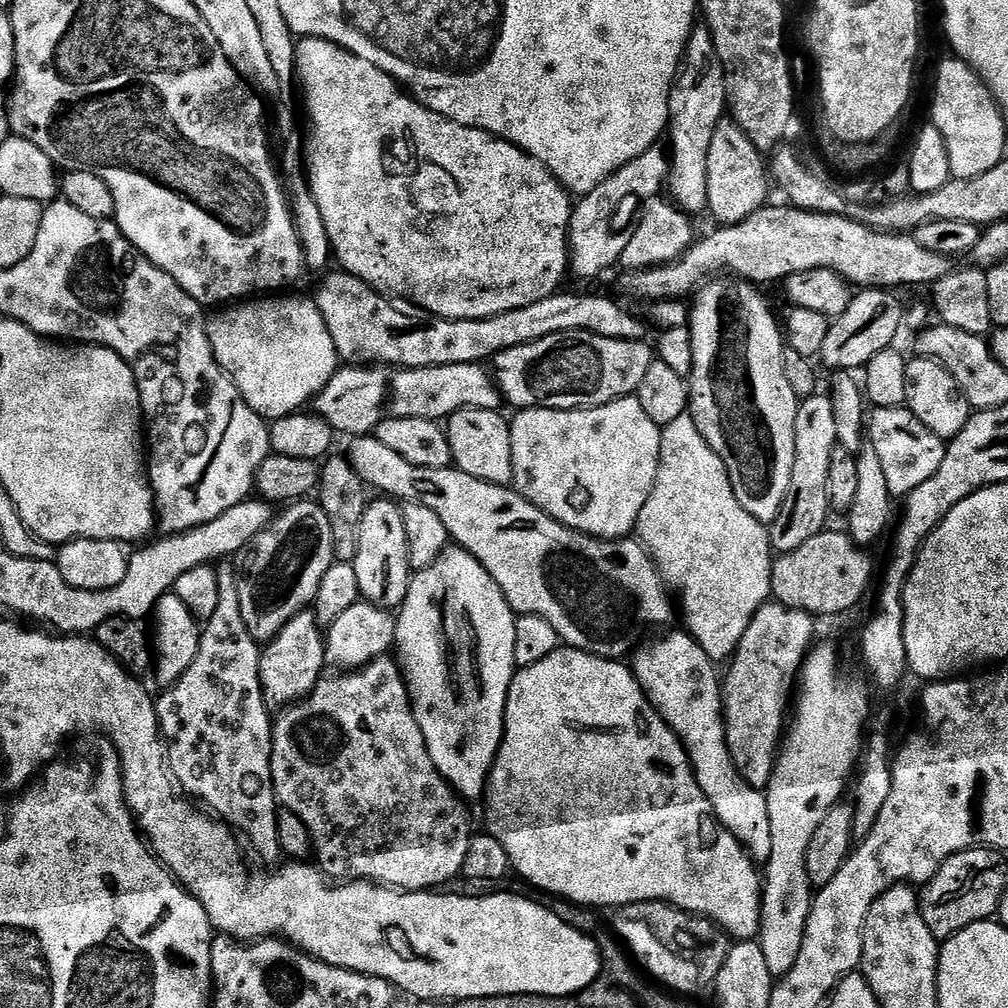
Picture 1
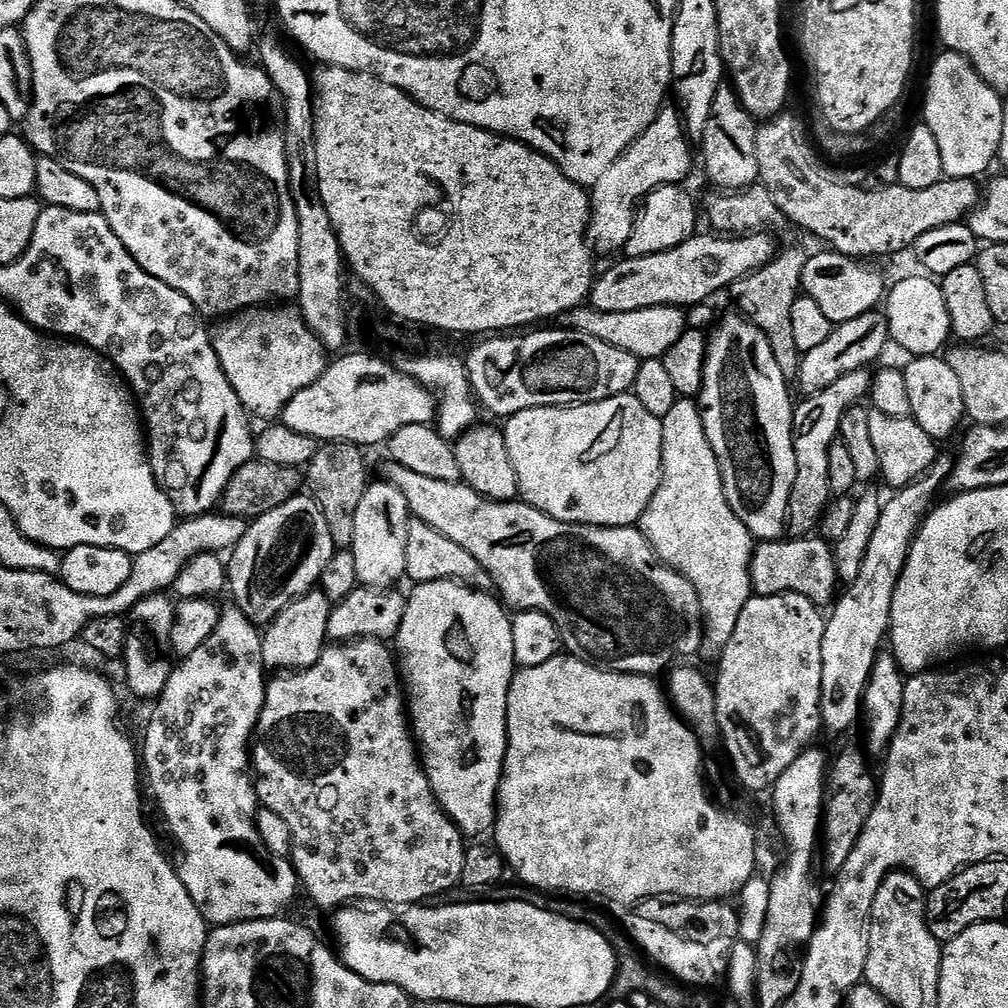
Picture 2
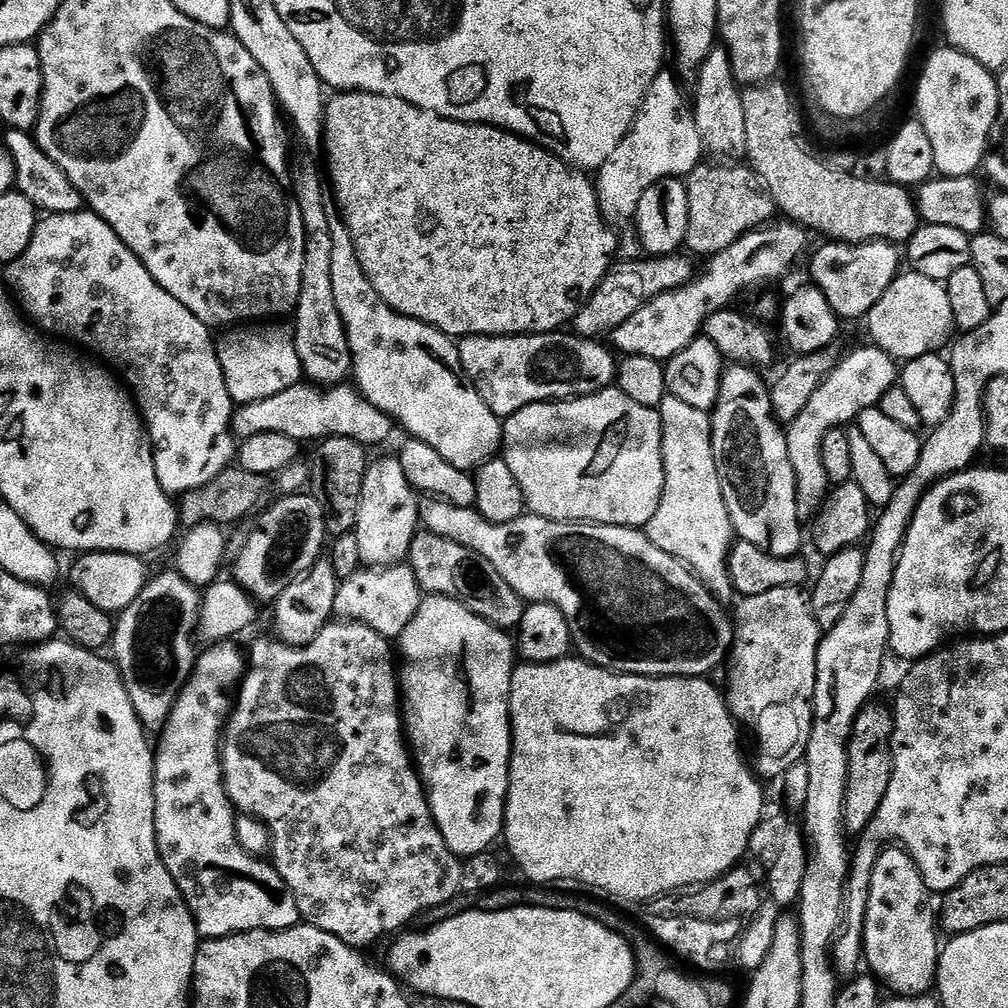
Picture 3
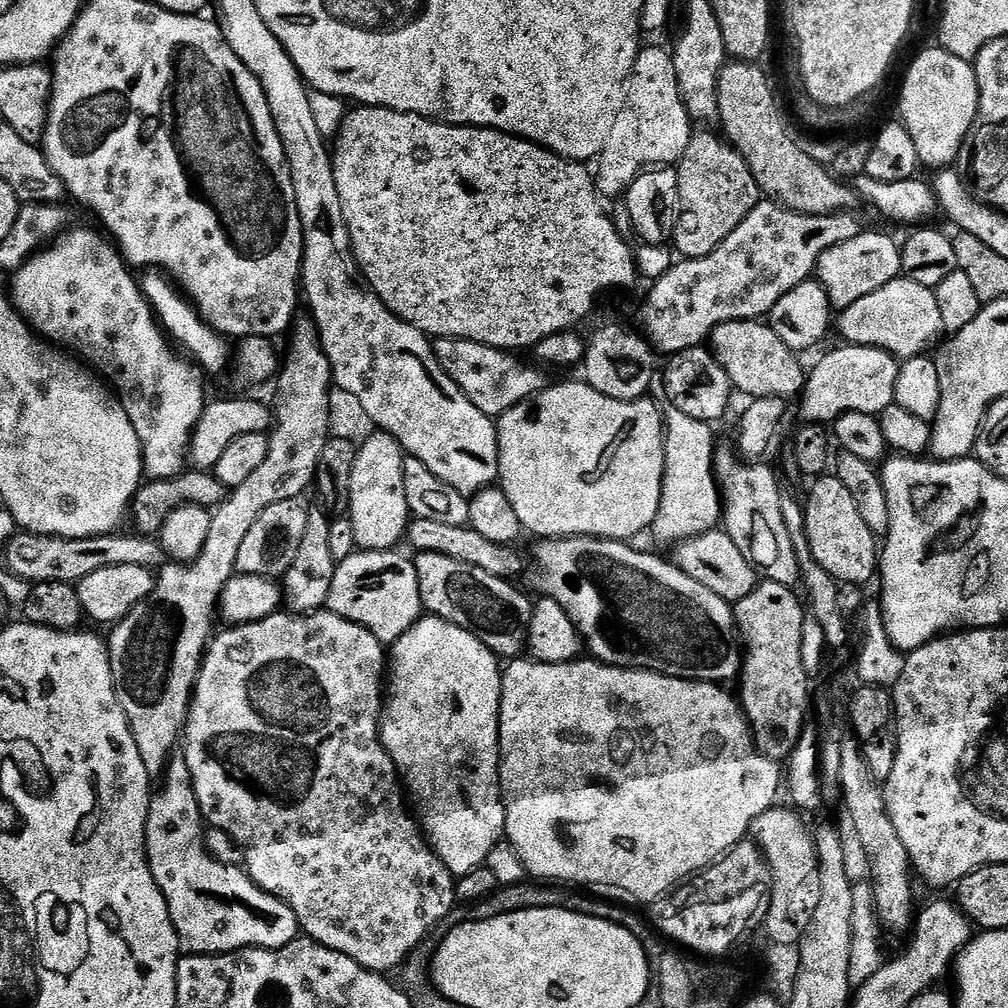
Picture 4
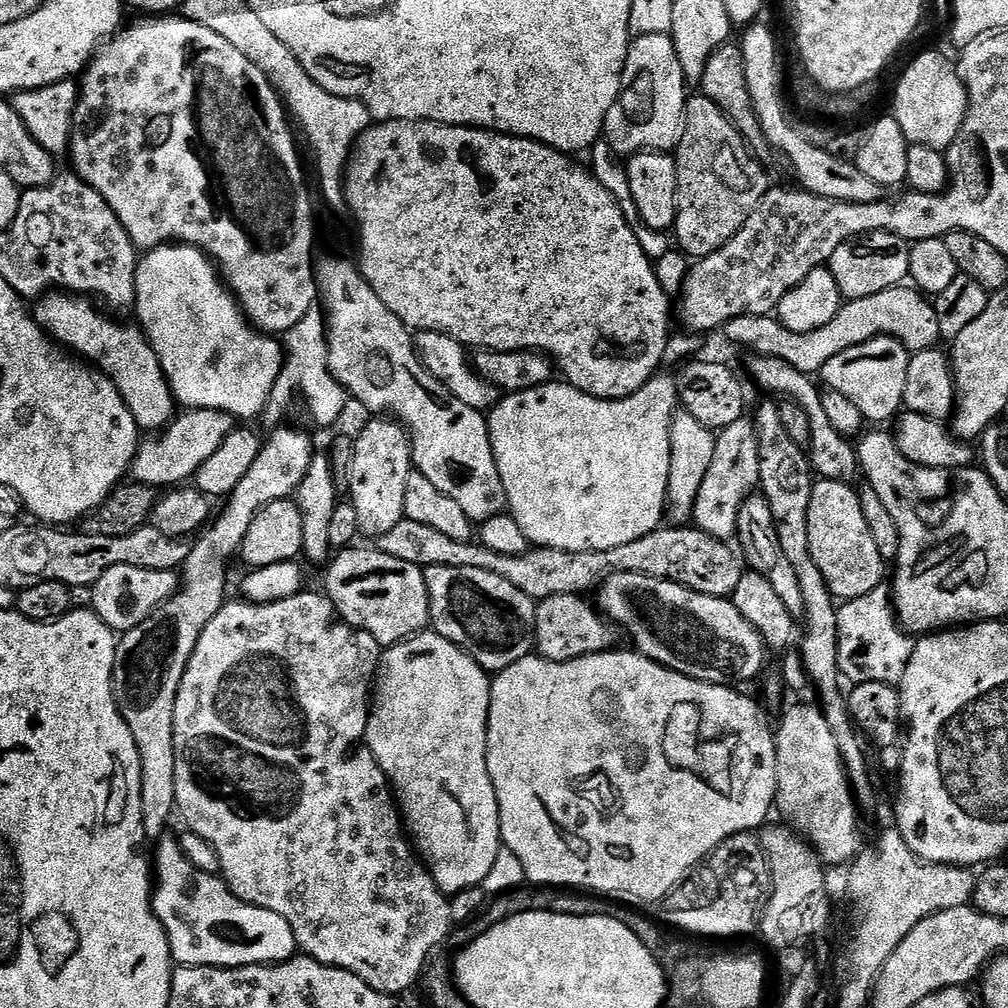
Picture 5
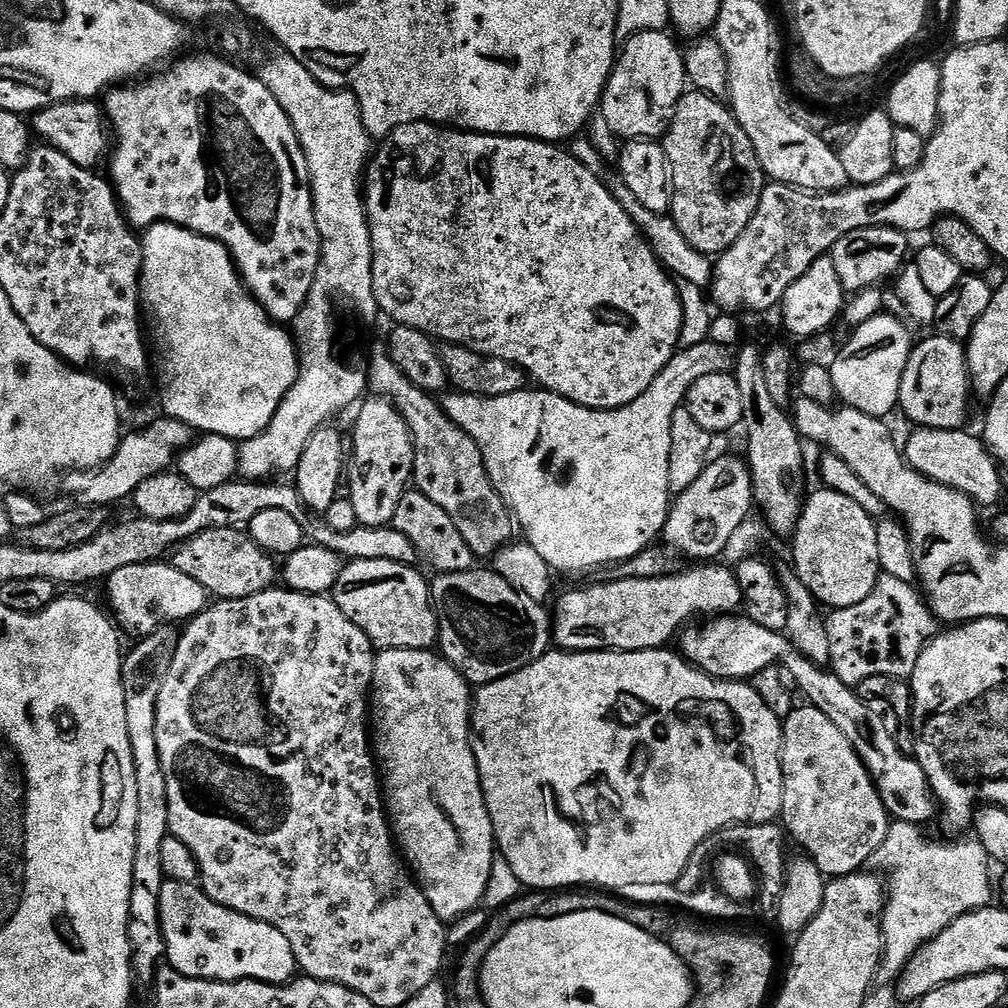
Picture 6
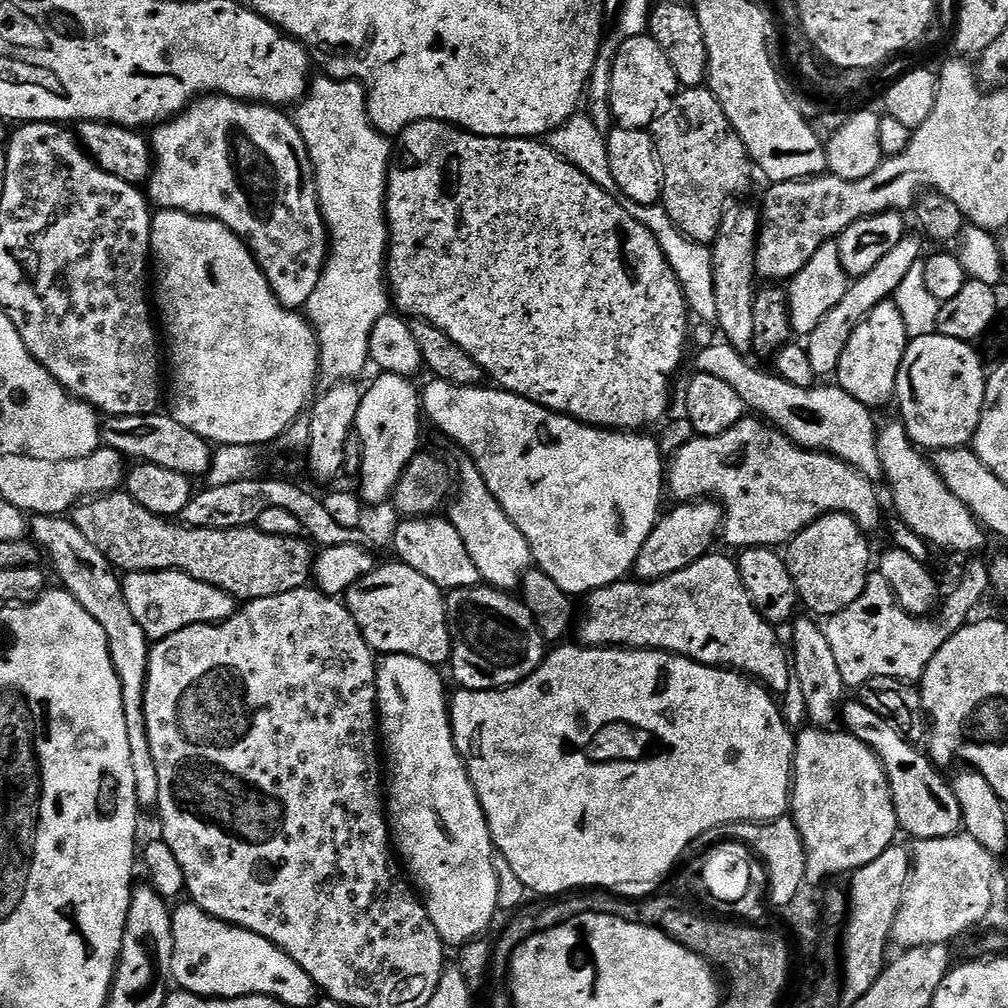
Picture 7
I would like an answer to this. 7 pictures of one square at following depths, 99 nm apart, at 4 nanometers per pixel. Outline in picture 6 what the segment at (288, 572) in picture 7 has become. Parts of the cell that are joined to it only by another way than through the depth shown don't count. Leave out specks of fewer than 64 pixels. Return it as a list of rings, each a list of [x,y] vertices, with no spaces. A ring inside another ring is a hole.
[[[238,528],[206,530],[190,538],[171,553],[170,563],[182,570],[182,574],[194,578],[216,600],[250,598],[273,587],[278,580],[278,564],[272,553],[262,550],[247,531]]]

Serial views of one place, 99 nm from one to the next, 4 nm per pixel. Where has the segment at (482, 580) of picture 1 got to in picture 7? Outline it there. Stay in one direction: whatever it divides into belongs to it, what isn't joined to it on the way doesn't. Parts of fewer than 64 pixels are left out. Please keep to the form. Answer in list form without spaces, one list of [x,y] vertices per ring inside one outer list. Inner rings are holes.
[[[406,654],[384,656],[376,666],[378,732],[382,737],[382,756],[386,761],[386,815],[391,843],[415,891],[422,897],[430,922],[434,922],[434,930],[438,930],[445,945],[463,946],[483,937],[484,931],[491,926],[496,907],[500,904],[500,880],[496,877],[496,864],[492,861],[494,845],[484,811],[468,777],[464,759],[456,752],[450,692],[444,689],[440,672],[437,665]]]

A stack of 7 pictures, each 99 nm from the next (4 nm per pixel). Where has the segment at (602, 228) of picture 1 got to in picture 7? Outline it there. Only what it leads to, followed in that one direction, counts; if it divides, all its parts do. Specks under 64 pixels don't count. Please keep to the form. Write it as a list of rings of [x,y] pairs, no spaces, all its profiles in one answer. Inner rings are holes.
[[[651,35],[630,38],[621,46],[620,54],[613,62],[613,78],[610,81],[612,119],[619,127],[651,129],[656,120],[670,110],[680,91],[674,66],[670,66],[666,54],[662,54],[662,46],[658,46]]]

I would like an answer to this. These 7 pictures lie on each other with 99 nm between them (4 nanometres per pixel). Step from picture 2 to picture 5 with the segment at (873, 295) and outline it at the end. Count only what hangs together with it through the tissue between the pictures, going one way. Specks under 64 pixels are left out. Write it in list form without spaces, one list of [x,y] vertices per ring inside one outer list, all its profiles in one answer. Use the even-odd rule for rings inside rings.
[[[871,232],[869,236],[857,236],[855,240],[838,246],[832,255],[830,267],[841,297],[845,301],[868,298],[888,288],[903,285],[909,279],[909,247],[909,241],[889,232]]]

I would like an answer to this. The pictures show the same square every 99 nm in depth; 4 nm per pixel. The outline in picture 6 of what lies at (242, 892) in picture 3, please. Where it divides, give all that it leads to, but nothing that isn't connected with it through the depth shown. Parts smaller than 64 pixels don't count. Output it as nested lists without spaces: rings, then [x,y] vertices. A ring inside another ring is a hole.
[[[169,878],[165,879],[164,885],[162,886],[162,898],[160,899],[160,929],[164,931],[164,947],[166,949],[167,963],[174,970],[178,970],[178,974],[186,974],[186,978],[202,978],[203,980],[264,980],[268,984],[286,984],[289,983],[298,972],[296,955],[290,946],[290,942],[286,940],[286,934],[282,934],[282,930],[278,930],[266,922],[258,922],[246,914],[238,914],[234,910],[222,906],[209,898],[204,892],[203,887],[196,882],[188,883],[186,881],[176,881]]]

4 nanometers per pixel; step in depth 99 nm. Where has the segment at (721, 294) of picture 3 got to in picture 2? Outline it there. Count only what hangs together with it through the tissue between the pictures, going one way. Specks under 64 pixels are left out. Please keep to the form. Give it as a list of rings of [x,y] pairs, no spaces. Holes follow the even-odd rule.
[[[581,306],[563,317],[563,327],[582,334],[590,334],[590,338],[598,338],[598,342],[606,342],[610,346],[618,346],[618,350],[626,350],[626,354],[634,354],[642,362],[658,360],[682,338],[685,330],[685,309],[654,306],[646,310],[630,310],[626,314],[610,314],[600,312],[591,306]]]

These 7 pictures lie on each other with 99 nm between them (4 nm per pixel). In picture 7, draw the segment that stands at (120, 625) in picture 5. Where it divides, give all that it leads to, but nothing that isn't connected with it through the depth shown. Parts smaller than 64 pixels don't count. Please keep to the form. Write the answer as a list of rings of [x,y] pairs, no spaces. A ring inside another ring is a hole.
[[[129,572],[122,583],[126,606],[130,606],[138,626],[146,630],[152,642],[165,640],[178,630],[186,630],[195,624],[220,624],[229,620],[238,607],[228,592],[198,582],[181,572]]]

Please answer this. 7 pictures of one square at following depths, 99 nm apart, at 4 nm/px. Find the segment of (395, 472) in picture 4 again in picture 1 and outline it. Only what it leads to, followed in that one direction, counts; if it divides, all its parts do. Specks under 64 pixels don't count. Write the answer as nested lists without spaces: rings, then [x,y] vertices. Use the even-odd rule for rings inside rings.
[[[376,498],[368,505],[362,518],[360,527],[360,545],[355,558],[356,573],[358,574],[358,586],[360,595],[367,603],[377,604],[379,608],[389,610],[399,609],[404,603],[408,593],[408,581],[410,579],[410,569],[408,566],[408,543],[406,542],[406,526],[404,525],[404,513],[399,503],[388,498]]]

